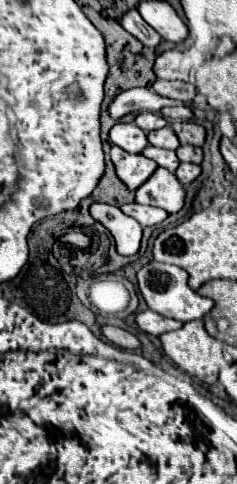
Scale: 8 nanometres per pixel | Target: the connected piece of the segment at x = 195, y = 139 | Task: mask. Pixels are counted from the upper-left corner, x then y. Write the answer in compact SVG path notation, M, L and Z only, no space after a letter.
M176 121L176 123L172 125L172 129L174 129L174 133L178 135L180 143L192 143L192 145L202 147L204 137L206 137L204 127L196 125L196 123L192 123L192 121Z

